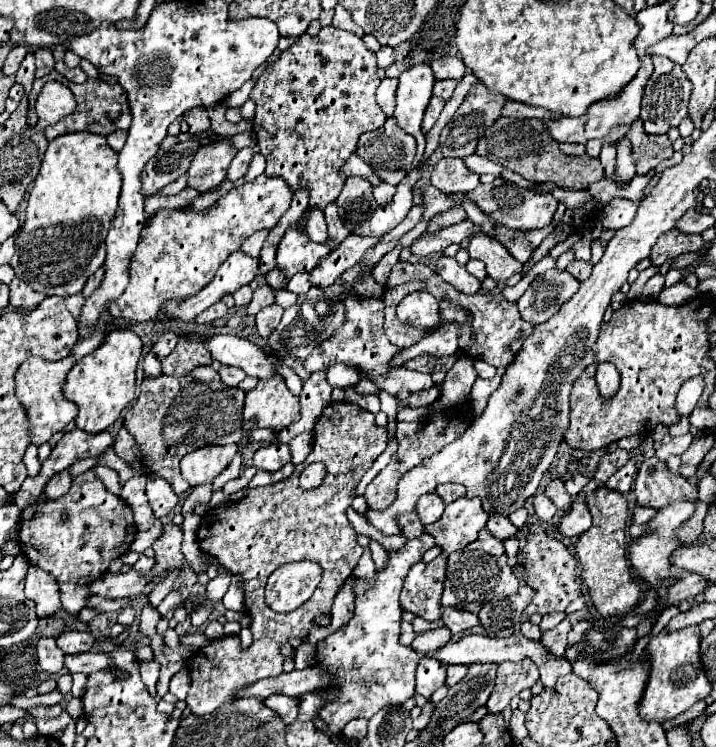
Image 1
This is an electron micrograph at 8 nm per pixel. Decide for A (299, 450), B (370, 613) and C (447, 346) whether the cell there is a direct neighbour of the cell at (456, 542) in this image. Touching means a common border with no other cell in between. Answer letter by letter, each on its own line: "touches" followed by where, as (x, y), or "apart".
A: apart
B: touches (430, 536)
C: apart

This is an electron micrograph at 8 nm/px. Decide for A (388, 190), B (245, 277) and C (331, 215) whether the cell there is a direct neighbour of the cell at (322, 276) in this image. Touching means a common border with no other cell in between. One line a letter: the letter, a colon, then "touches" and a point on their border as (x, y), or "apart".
A: apart
B: apart
C: touches (342, 240)

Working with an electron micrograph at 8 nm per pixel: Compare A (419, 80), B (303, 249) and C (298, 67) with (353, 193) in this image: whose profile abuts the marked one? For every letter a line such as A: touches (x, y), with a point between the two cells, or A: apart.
A: apart
B: apart
C: touches (340, 191)

